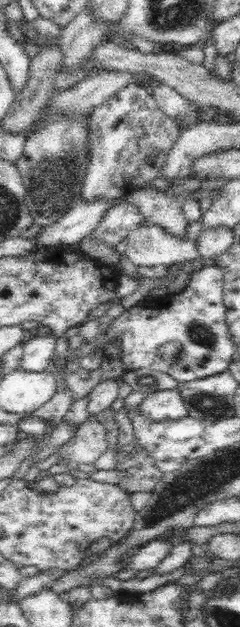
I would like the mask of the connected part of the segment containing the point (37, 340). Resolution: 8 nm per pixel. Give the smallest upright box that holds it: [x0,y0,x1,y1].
[19,334,57,372]

